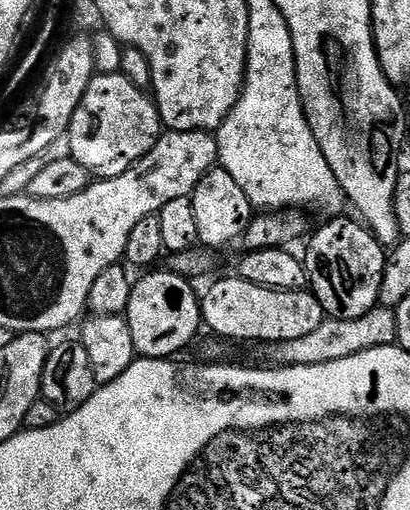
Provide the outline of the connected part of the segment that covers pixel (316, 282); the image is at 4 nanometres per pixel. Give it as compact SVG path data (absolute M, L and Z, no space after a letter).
M335 218L323 225L307 246L307 281L327 318L355 320L379 306L388 251L360 221Z

